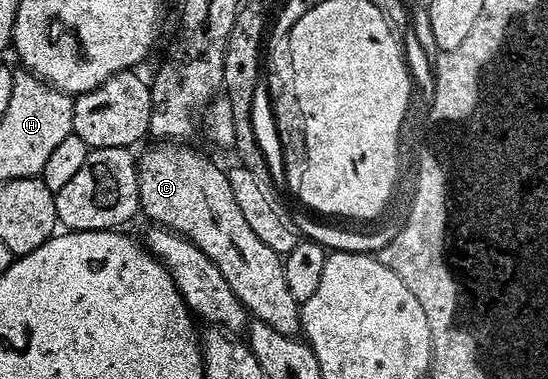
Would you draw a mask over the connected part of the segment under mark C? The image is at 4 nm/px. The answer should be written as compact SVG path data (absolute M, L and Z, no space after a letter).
M163 140L151 145L155 146L137 158L140 211L144 215L147 213L152 223L176 230L197 244L197 248L221 268L221 276L229 280L229 288L233 288L237 300L241 300L252 319L269 324L269 328L277 328L277 332L298 335L301 306L289 292L283 258L273 252L269 244L263 243L253 233L253 228L249 228L245 216L241 216L233 188L229 188L227 170L210 162L191 144Z

